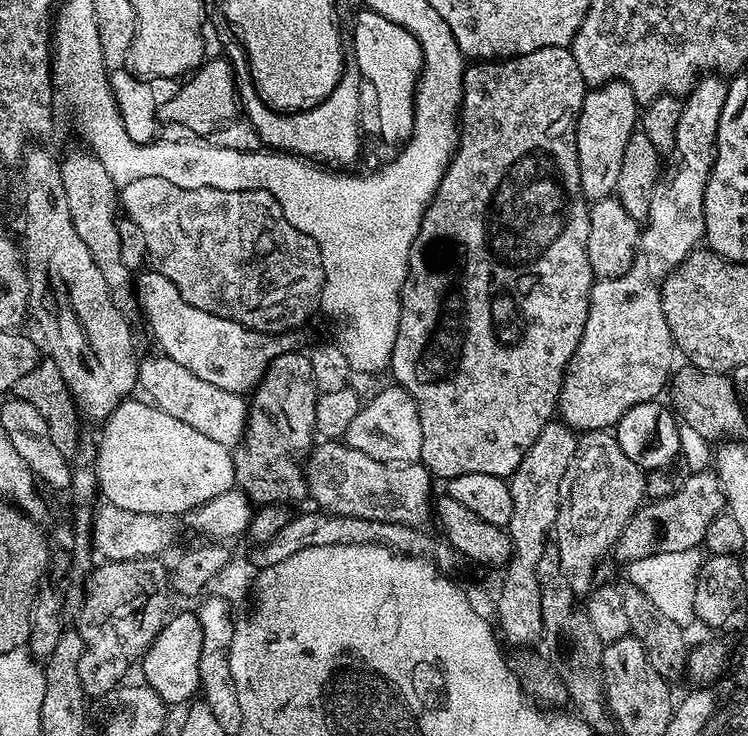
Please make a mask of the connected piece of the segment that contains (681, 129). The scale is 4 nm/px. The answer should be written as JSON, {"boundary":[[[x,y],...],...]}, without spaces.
{"boundary":[[[704,74],[696,81],[696,85],[692,87],[691,92],[686,97],[686,103],[681,110],[681,117],[678,119],[677,133],[674,139],[673,150],[666,160],[667,171],[661,175],[660,181],[654,186],[654,194],[650,198],[650,214],[646,223],[643,225],[640,233],[640,243],[634,262],[630,266],[630,270],[626,270],[626,274],[615,276],[609,280],[597,279],[592,285],[592,292],[588,295],[588,313],[586,314],[586,326],[582,338],[578,342],[578,346],[574,350],[574,354],[568,363],[568,369],[564,371],[564,384],[560,388],[560,403],[558,405],[558,416],[561,421],[567,424],[577,433],[602,431],[611,429],[622,418],[622,414],[626,414],[626,410],[630,410],[634,406],[638,406],[647,400],[656,400],[659,392],[665,391],[666,385],[669,383],[670,373],[673,371],[672,352],[674,353],[674,345],[672,335],[670,334],[670,326],[664,317],[664,302],[662,299],[662,289],[664,280],[685,258],[697,247],[696,243],[704,240],[704,199],[706,198],[706,182],[712,173],[712,163],[716,157],[716,135],[718,134],[718,118],[722,114],[722,106],[726,102],[726,94],[728,93],[728,84],[725,83],[719,75]]]}

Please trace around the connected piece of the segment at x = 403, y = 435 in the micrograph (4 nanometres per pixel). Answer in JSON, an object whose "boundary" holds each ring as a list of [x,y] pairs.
{"boundary":[[[399,386],[384,388],[372,401],[354,414],[343,439],[351,448],[387,464],[415,464],[422,454],[422,422],[418,418],[416,399]]]}

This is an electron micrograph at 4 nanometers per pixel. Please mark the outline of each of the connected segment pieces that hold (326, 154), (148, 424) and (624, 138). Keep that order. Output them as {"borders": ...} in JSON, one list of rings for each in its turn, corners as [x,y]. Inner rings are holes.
{"borders":[[[[234,32],[231,36],[224,36],[219,47],[232,64],[233,74],[240,72],[240,75],[235,77],[238,100],[242,105],[243,115],[253,124],[262,144],[281,154],[311,158],[328,166],[348,166],[344,164],[354,163],[360,156],[360,84],[362,86],[360,72],[351,70],[337,84],[335,81],[327,98],[313,108],[277,110],[268,107],[262,97],[256,100],[258,96],[252,96],[256,83],[252,80],[251,68],[244,72],[244,67],[248,65],[248,56],[247,54],[240,56],[244,47],[240,45],[236,48],[239,43]]],[[[129,398],[121,402],[103,425],[104,433],[100,436],[100,449],[96,452],[94,471],[99,491],[112,492],[110,502],[119,508],[129,507],[128,492],[152,492],[151,511],[167,514],[172,518],[183,517],[185,512],[202,506],[218,494],[230,490],[236,483],[236,461],[233,453],[222,442],[213,442],[186,426],[186,422],[178,422],[178,418],[170,418],[161,408],[147,399]]],[[[610,80],[606,84],[595,85],[585,91],[580,117],[576,123],[576,149],[578,150],[578,166],[580,167],[580,189],[589,201],[605,200],[616,191],[618,174],[622,170],[622,150],[626,150],[626,142],[630,142],[630,134],[638,128],[638,101],[634,90],[621,80]]]]}

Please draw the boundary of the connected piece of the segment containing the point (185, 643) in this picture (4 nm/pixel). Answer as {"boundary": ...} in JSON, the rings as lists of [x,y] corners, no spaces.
{"boundary":[[[195,611],[169,615],[142,657],[143,683],[150,685],[154,694],[158,694],[158,698],[162,698],[165,704],[187,705],[195,697],[192,695],[197,695],[200,686],[198,658],[202,658],[202,626],[199,615]]]}

